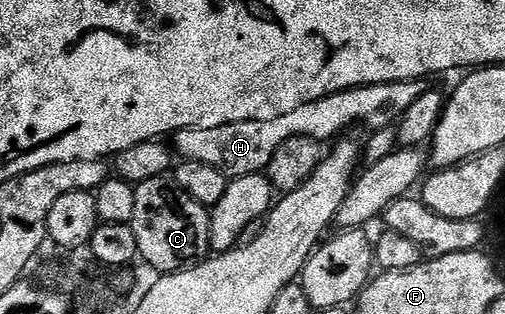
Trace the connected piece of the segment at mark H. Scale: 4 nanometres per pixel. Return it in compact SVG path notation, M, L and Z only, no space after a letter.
M420 80L384 82L380 86L357 86L355 90L343 90L322 100L302 104L302 108L294 108L294 112L286 112L286 116L278 116L274 120L246 120L222 124L209 130L177 130L174 135L174 150L181 159L198 160L202 164L210 164L210 168L218 168L229 180L263 174L267 171L270 160L274 160L274 152L278 152L278 148L282 148L286 140L306 136L328 144L339 139L351 126L356 126L359 122L368 126L369 131L381 130L399 123L410 104L414 104L414 100L418 100L418 96L422 96L425 89L425 83Z

